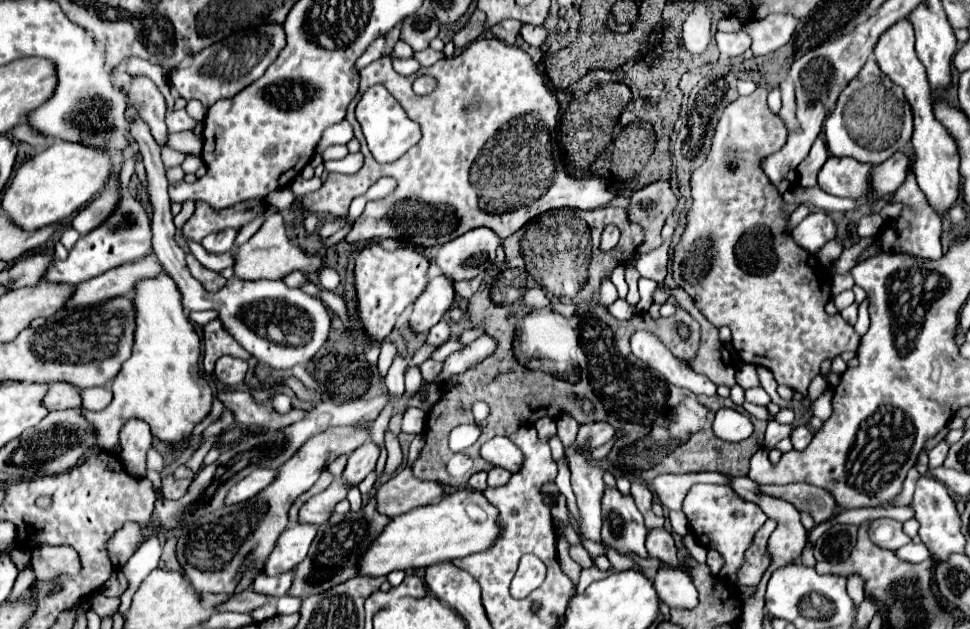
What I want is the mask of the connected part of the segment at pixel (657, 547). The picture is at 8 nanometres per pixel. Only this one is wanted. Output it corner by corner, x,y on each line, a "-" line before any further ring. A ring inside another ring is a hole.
652,528
646,536
646,550
650,556
666,560
666,564
676,564
676,546
674,538
666,528

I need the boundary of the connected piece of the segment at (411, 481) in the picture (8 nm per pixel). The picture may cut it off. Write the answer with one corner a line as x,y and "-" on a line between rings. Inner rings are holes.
417,435
409,448
407,465
400,474
392,476
388,482
384,482
378,492
378,512
394,518
398,514
410,512
420,506
428,506
432,502
438,502
444,498
444,488
438,482
422,482
414,478
411,472
411,466
419,457
425,446
425,438

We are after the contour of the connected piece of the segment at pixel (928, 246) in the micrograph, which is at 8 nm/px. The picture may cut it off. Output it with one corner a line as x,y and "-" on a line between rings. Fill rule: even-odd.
908,172
906,182
896,190
894,200
904,204
904,212
898,218
898,224
896,222
886,222
884,228
880,230
874,246
862,256
862,260
872,256
872,254
878,254
878,252
908,252
908,254
914,254
914,256
924,258
924,260
938,260
938,258
942,258
940,216
936,216
934,210
930,208
930,204
926,204
926,196
920,192
912,172

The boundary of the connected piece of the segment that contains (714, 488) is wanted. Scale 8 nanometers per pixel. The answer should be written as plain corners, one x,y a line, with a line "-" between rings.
694,484
684,500
684,514
688,516
692,536
696,536
702,546
714,548
722,554
726,564
722,566
718,576
724,578
730,586
734,586
738,570
746,562
746,550
752,546
754,534
762,528
768,516
762,512
760,506
740,500
724,484

